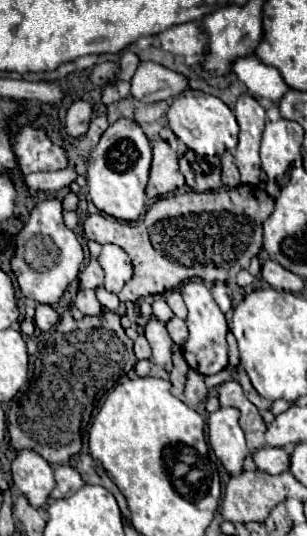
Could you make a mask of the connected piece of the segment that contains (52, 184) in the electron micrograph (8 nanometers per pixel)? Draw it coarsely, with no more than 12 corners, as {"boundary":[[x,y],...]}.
{"boundary":[[72,166],[36,172],[26,184],[44,192],[66,188],[78,174]]}

